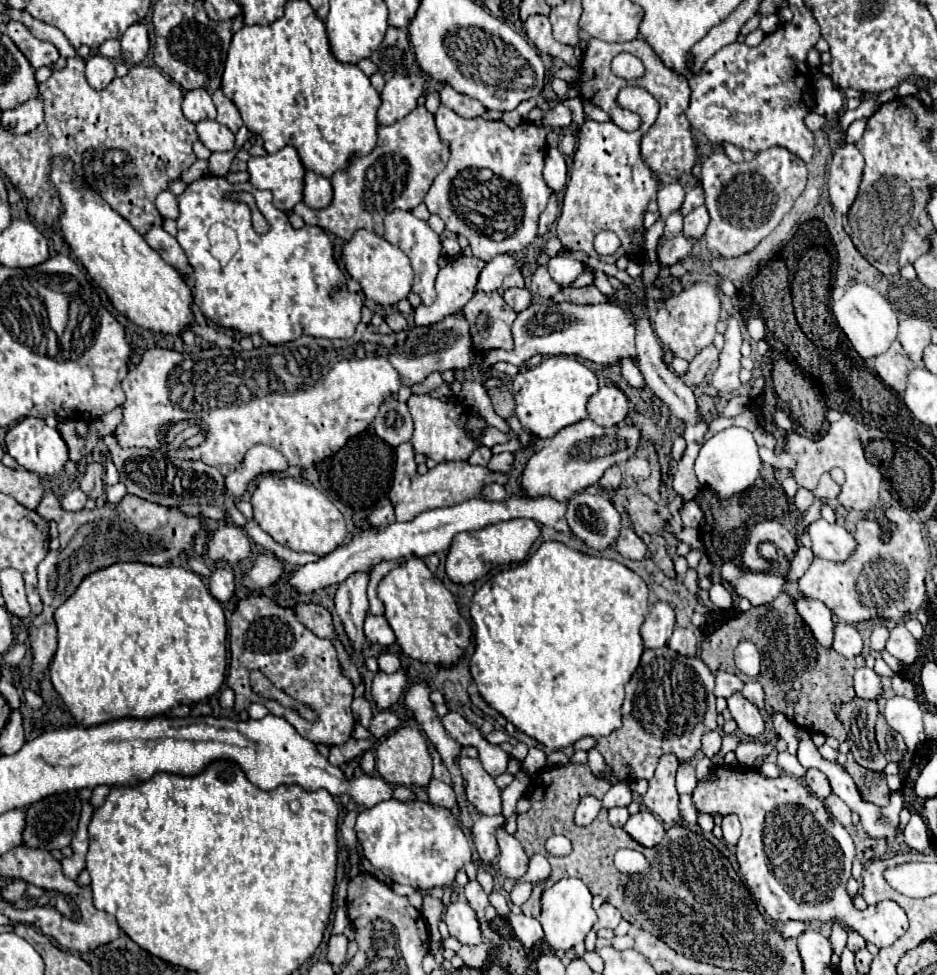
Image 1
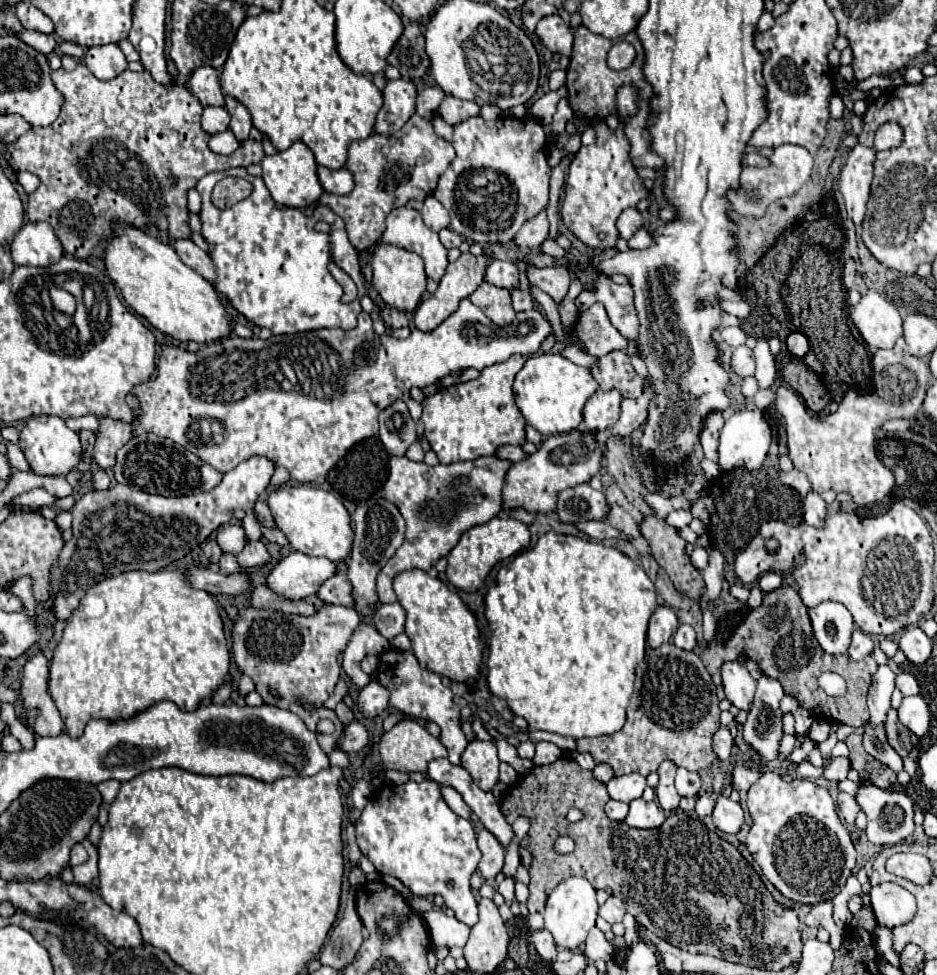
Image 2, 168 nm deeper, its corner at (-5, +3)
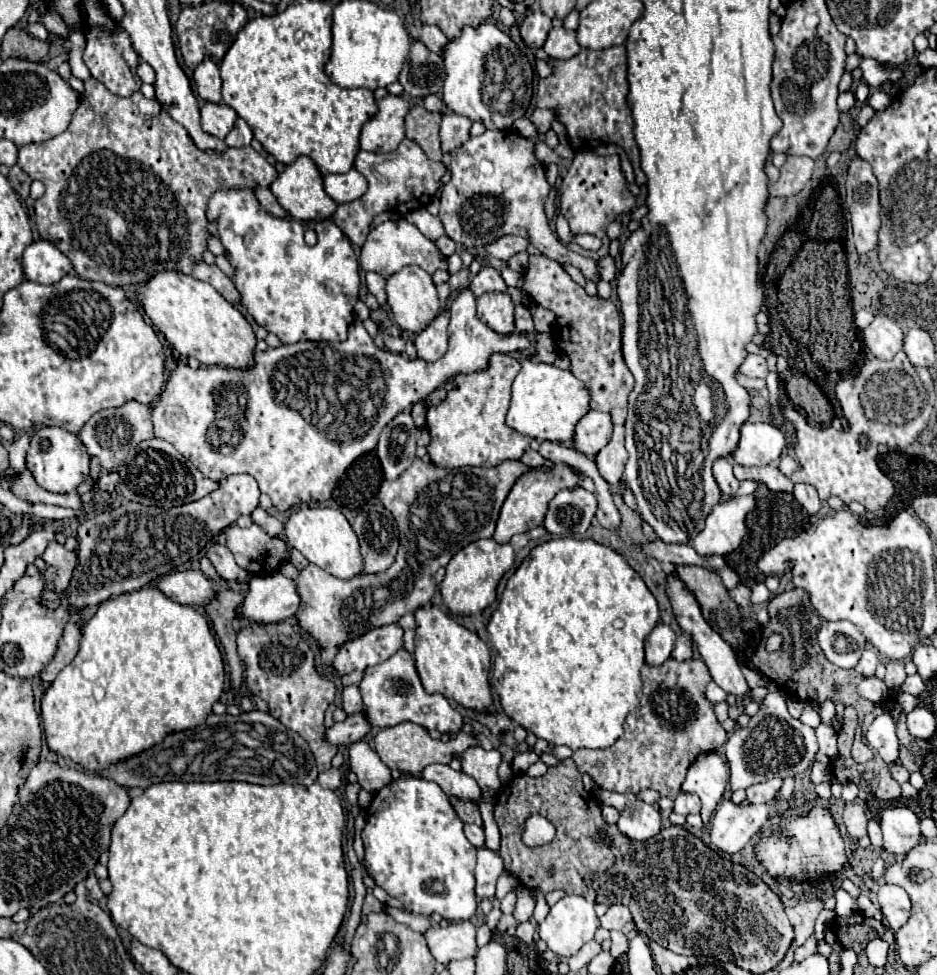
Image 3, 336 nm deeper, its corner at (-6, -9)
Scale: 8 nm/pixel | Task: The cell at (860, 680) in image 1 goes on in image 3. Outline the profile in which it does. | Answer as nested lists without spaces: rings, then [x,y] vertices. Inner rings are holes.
[[[878,715],[870,725],[866,739],[886,763],[894,763],[898,759],[896,723],[890,719],[890,715]]]

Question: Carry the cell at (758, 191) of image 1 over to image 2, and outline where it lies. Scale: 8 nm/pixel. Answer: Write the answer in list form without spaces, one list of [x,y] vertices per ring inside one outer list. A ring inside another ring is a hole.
[[[781,145],[775,149],[771,155],[771,165],[765,169],[759,167],[745,167],[741,173],[741,187],[737,191],[729,191],[729,201],[731,201],[731,213],[737,213],[741,217],[753,215],[761,217],[769,203],[773,203],[779,197],[793,195],[803,187],[803,183],[809,179],[813,169],[813,155],[805,151],[801,145]]]

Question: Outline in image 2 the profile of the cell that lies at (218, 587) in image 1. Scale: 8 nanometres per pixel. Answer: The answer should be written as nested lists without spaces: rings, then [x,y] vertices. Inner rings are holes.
[[[223,553],[221,555],[221,561],[219,561],[219,571],[223,575],[231,575],[239,569],[239,563],[237,563],[237,555],[235,553]]]

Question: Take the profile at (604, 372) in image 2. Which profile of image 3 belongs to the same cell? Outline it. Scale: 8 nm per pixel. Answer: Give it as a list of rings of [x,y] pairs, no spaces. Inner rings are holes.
[[[544,255],[530,257],[530,265],[524,271],[522,289],[538,305],[554,311],[558,325],[568,331],[570,341],[560,341],[558,347],[570,357],[572,373],[590,389],[590,407],[596,411],[608,411],[612,413],[614,423],[622,423],[622,419],[626,419],[628,395],[634,389],[634,377],[622,357],[620,315],[614,303],[586,295],[584,287],[576,285],[560,263],[546,259]]]

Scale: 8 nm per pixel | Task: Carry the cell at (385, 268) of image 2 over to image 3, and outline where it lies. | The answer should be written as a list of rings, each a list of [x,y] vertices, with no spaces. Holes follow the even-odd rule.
[[[408,265],[402,271],[390,275],[386,279],[386,295],[388,295],[388,307],[392,311],[394,321],[400,325],[402,331],[408,333],[420,333],[440,309],[436,285],[432,283],[432,277],[426,271],[422,271],[418,265]]]

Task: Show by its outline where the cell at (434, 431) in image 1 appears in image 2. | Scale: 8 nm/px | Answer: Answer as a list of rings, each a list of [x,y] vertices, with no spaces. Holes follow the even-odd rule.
[[[511,355],[503,363],[481,369],[477,379],[455,383],[423,399],[423,437],[429,441],[439,463],[455,463],[483,455],[495,455],[497,447],[523,445],[527,441],[525,419],[519,413],[513,397],[513,379],[523,367],[525,359],[527,357],[523,355]]]

